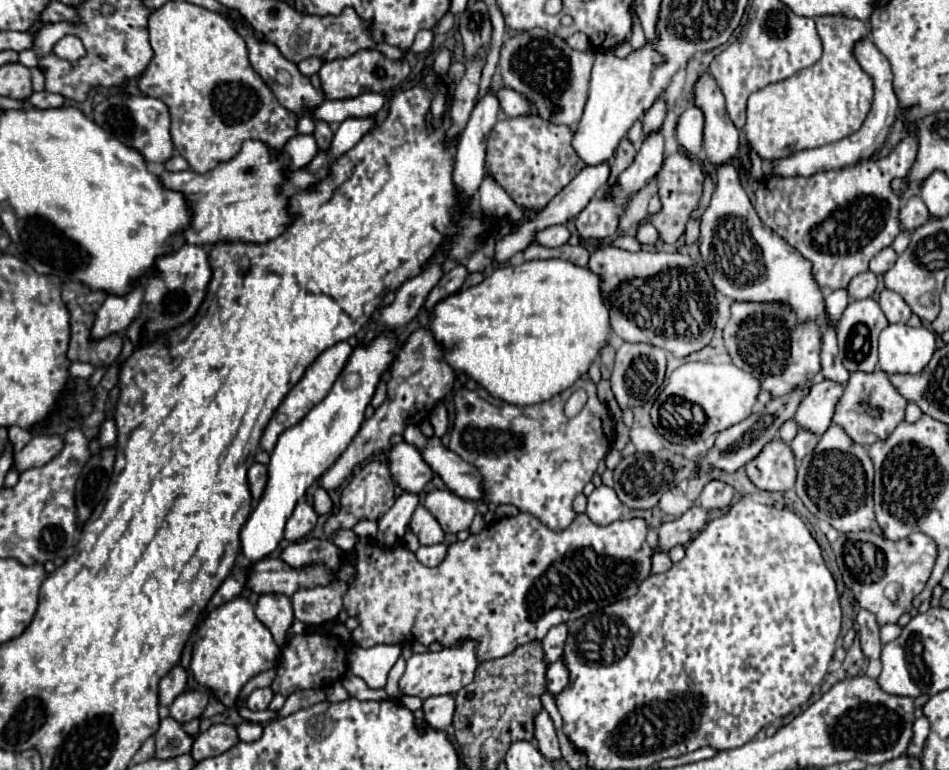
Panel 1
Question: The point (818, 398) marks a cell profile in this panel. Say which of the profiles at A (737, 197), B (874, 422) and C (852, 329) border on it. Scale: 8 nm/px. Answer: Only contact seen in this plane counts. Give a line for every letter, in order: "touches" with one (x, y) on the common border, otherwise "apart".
A: touches (831, 380)
B: touches (836, 404)
C: apart

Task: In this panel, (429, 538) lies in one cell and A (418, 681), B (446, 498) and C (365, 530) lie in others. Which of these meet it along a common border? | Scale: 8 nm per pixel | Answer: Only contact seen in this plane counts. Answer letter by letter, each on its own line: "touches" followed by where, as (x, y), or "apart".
A: apart
B: touches (434, 518)
C: apart

